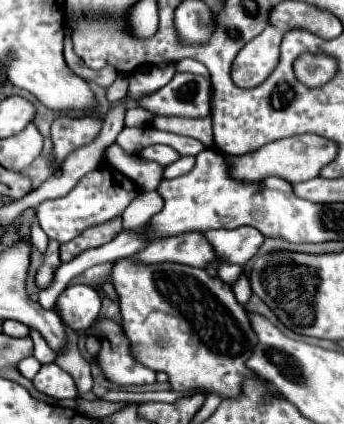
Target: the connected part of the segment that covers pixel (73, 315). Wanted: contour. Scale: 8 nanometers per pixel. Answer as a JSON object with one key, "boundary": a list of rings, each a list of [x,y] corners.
{"boundary":[[[68,286],[56,300],[56,310],[74,332],[88,330],[100,314],[100,294],[92,286]]]}

